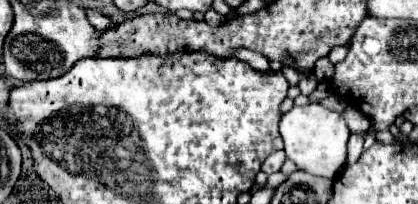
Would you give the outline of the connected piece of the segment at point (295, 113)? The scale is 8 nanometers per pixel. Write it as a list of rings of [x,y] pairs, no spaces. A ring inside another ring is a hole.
[[[310,103],[306,107],[294,105],[280,121],[280,135],[284,139],[286,159],[294,161],[298,169],[328,179],[336,179],[342,173],[350,131],[340,113],[330,111],[318,103]]]

